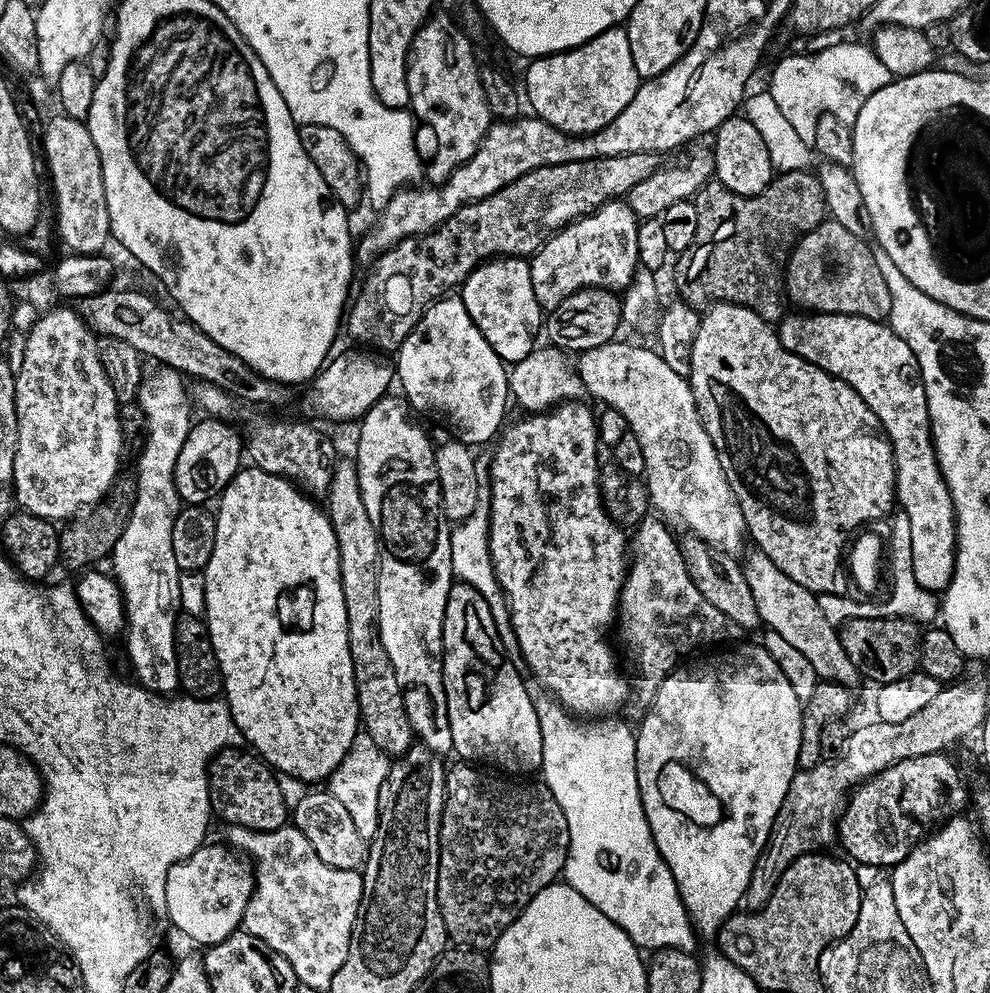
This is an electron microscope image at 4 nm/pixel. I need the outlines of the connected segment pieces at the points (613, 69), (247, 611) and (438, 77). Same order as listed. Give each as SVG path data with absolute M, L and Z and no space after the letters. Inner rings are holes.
M627 27L608 28L602 34L590 38L585 44L568 48L565 52L553 52L550 56L538 56L531 61L528 73L524 76L523 91L526 104L540 120L562 130L571 136L588 136L591 132L600 132L630 106L630 98L640 89L642 83L638 70L634 70L634 58L630 55L630 38Z
M255 466L241 467L236 477L220 493L218 503L220 509L215 509L214 512L216 517L214 554L210 554L210 562L204 567L202 575L206 582L204 616L210 642L214 646L214 654L218 658L218 666L224 679L223 699L227 700L230 714L238 730L244 735L245 741L269 768L280 774L285 772L296 780L327 781L342 762L342 758L346 758L346 750L350 750L350 742L354 742L356 733L361 727L360 707L356 701L356 679L348 641L346 598L342 598L338 542L334 538L334 530L328 521L327 511L321 505L319 508L316 505L319 503L313 497L301 492L291 480L264 472Z
M437 14L429 15L424 24L414 34L412 39L412 45L408 48L408 55L406 57L406 63L404 65L404 84L408 88L408 102L410 105L410 111L414 117L415 123L418 125L416 129L416 147L421 157L426 158L426 176L428 176L433 185L439 186L444 183L444 179L447 178L451 172L458 170L458 166L462 166L474 153L478 150L478 146L482 142L482 138L488 132L489 124L493 123L493 116L490 110L487 108L486 96L482 92L482 83L479 82L479 72L481 65L476 64L476 56L472 53L474 48L473 41L468 39L468 35L460 29L459 24L455 19L448 14L440 14L444 16L436 16Z

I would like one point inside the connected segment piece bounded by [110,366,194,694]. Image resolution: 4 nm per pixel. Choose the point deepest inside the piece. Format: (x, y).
(143, 566)

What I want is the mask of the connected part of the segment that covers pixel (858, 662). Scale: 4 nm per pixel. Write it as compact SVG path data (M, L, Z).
M882 616L854 618L839 625L842 650L854 662L857 673L868 680L876 680L877 685L889 684L903 676L917 671L920 662L920 637L922 628L915 620L903 616Z

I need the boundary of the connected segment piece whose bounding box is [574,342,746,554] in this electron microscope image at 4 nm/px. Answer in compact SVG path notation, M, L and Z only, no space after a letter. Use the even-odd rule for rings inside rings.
M613 342L610 344L603 344L602 346L594 346L594 350L586 350L585 352L579 353L574 360L574 371L578 377L579 383L594 399L601 400L601 405L618 410L618 414L622 414L622 418L626 418L628 431L634 433L638 438L638 443L642 446L642 458L644 459L643 479L646 481L651 507L655 509L669 525L677 526L676 524L681 524L682 527L688 528L684 530L687 530L691 535L695 536L696 539L705 540L707 544L711 544L713 548L719 551L729 554L739 553L738 550L743 546L744 540L746 544L744 515L738 506L734 490L730 490L730 482L726 482L726 474L718 462L718 454L714 450L714 442L710 442L710 434L706 434L706 430L702 426L700 415L698 414L696 403L694 402L694 394L692 393L692 388L689 386L686 377L682 374L674 374L674 370L670 370L670 366L666 366L666 362L660 357L660 353L655 347L639 348L636 344L620 343L621 342Z

